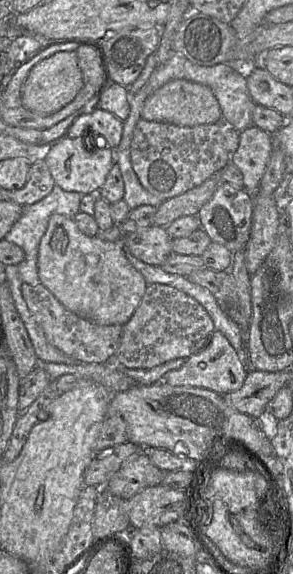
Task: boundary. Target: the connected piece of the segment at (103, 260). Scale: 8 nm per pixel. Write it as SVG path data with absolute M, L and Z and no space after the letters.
M50 216L39 244L38 276L69 311L99 325L126 324L140 304L147 283L126 257L121 241L105 241L83 234L74 218Z

